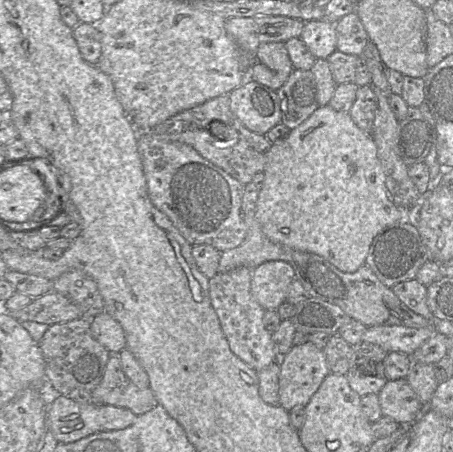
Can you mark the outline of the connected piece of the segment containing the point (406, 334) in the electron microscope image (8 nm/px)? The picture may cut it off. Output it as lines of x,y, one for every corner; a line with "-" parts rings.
432,324
422,328
378,325
367,327
363,341
378,345
388,353
400,352
411,356
434,333

